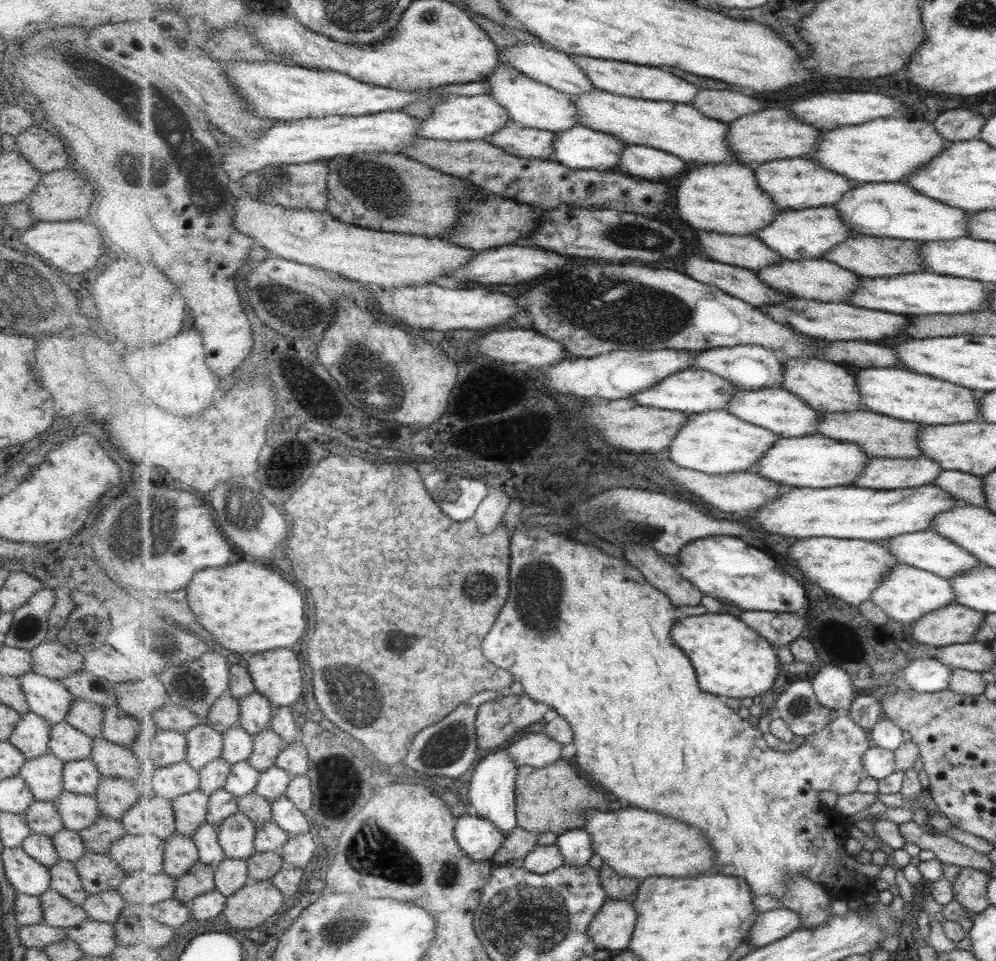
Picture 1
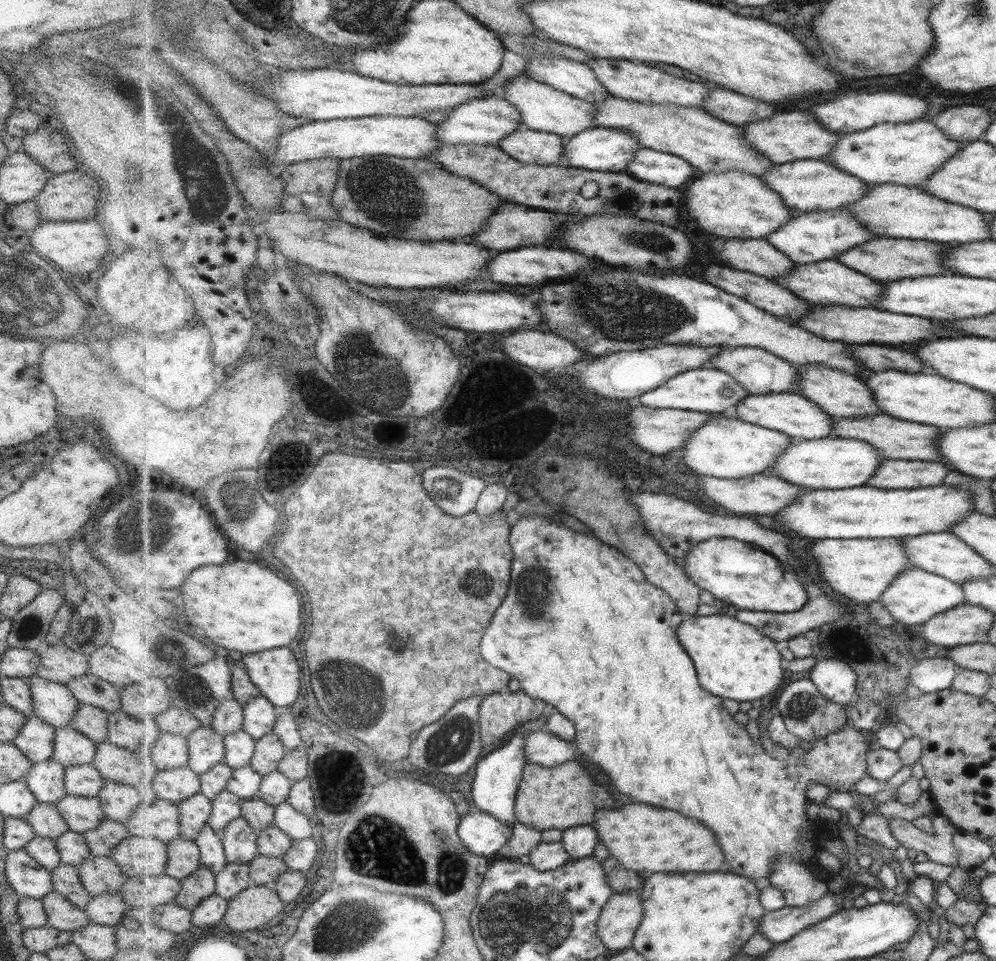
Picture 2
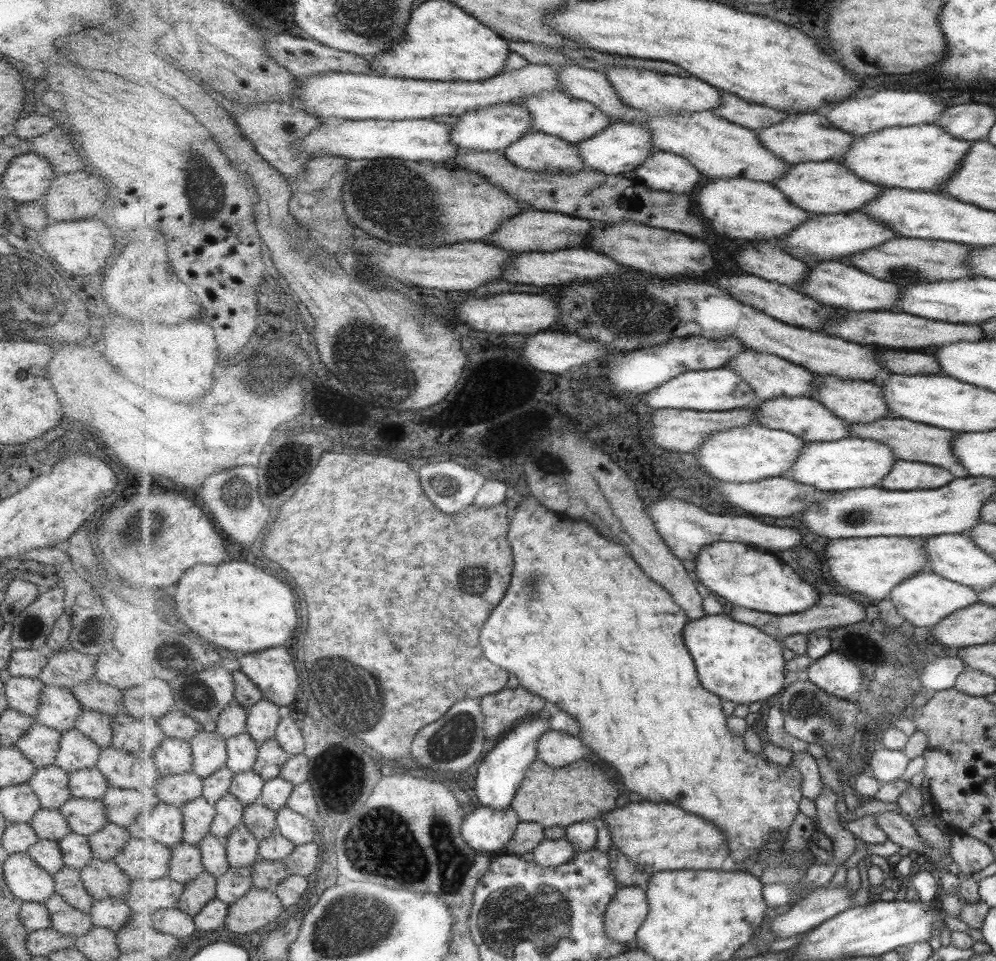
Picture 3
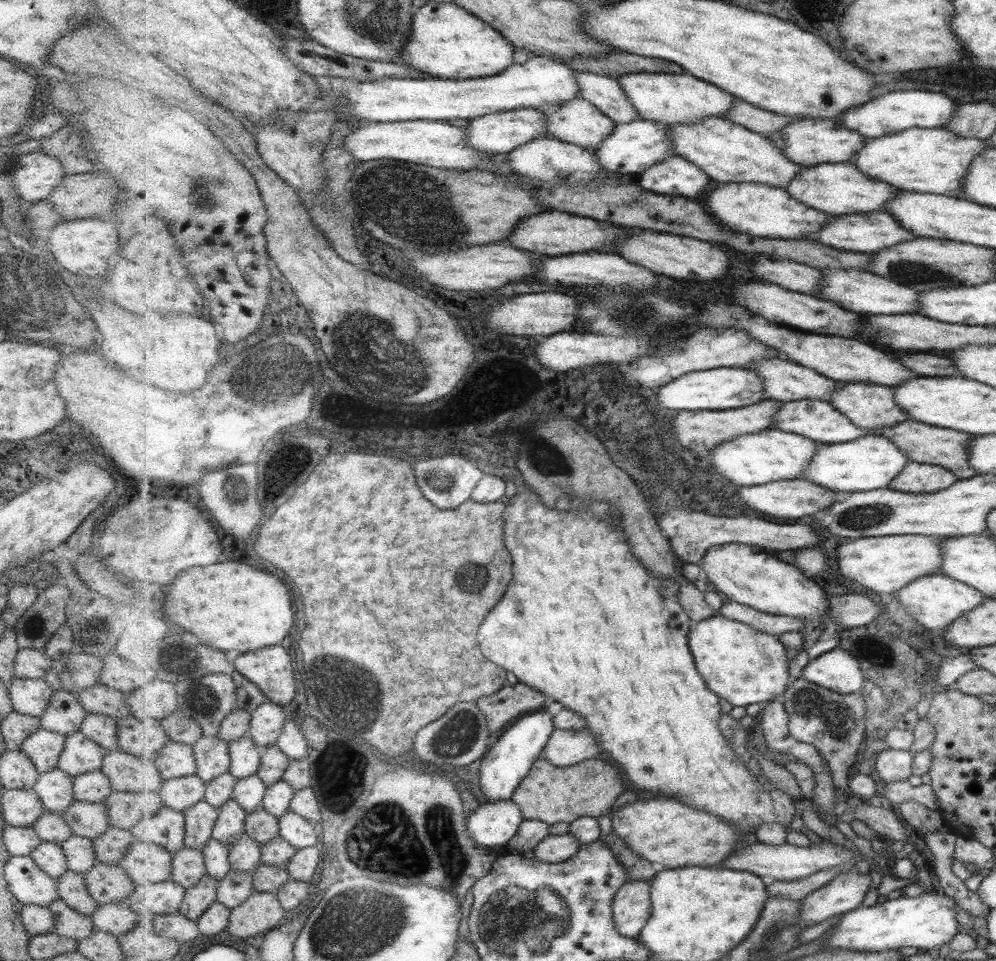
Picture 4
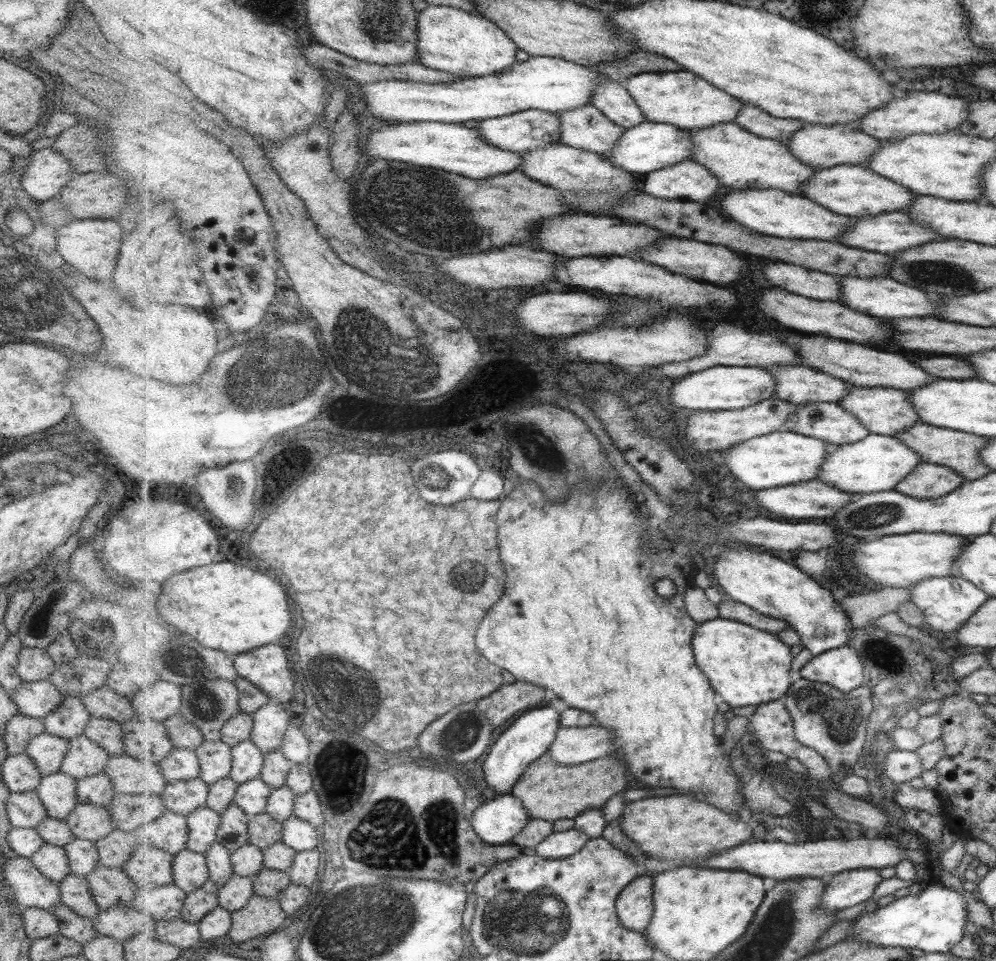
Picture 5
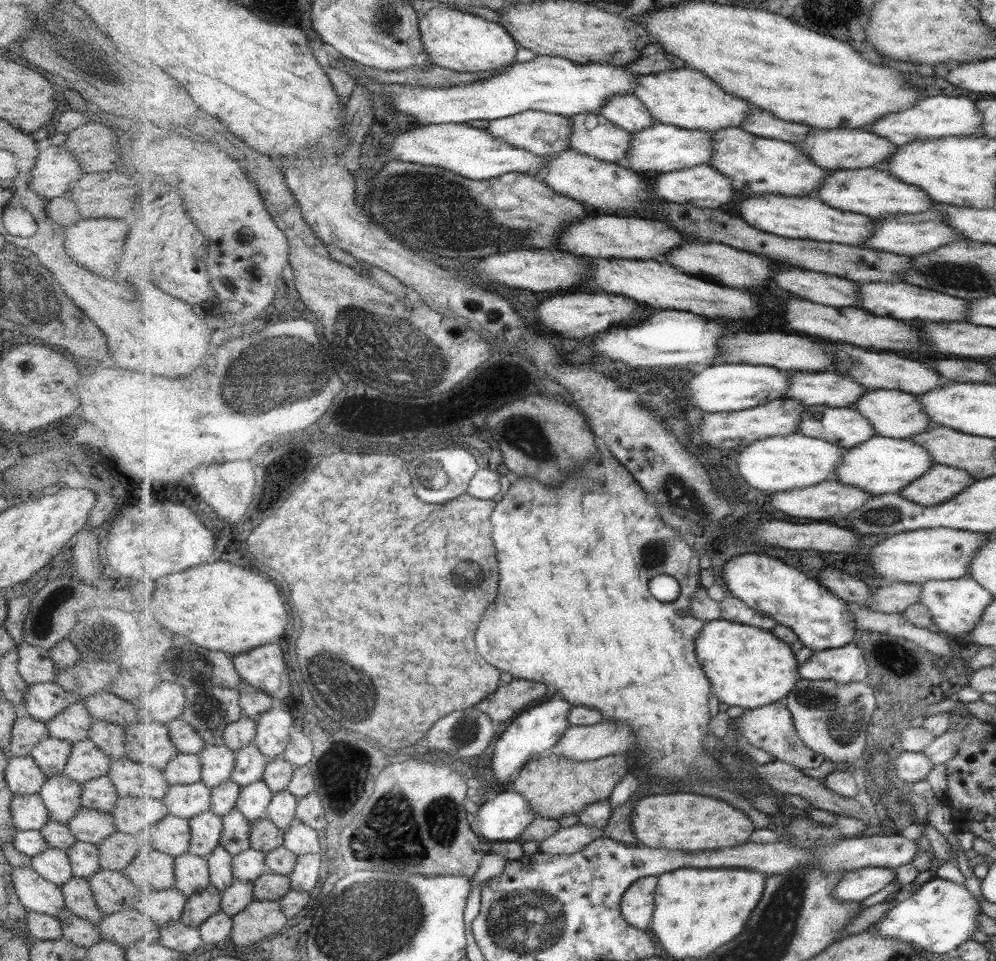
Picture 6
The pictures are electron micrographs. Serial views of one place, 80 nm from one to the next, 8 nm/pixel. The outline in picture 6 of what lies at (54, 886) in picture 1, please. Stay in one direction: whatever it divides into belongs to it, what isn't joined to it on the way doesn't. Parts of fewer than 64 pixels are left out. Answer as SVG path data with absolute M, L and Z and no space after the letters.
M72 876L60 886L64 907L75 916L83 918L97 925L101 920L102 912L95 904L89 883L86 879Z

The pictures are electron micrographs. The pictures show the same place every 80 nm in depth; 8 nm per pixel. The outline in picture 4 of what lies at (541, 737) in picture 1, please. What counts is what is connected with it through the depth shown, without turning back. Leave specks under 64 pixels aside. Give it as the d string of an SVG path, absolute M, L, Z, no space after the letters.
M556 729L543 757L555 766L569 767L580 762L596 759L602 753L600 742L589 729Z

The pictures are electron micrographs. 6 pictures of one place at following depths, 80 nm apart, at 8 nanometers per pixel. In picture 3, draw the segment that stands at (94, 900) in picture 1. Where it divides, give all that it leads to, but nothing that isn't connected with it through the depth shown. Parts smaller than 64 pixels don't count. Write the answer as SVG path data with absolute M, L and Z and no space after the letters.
M107 897L95 900L88 915L92 926L108 928L116 933L128 921L132 913L122 897Z

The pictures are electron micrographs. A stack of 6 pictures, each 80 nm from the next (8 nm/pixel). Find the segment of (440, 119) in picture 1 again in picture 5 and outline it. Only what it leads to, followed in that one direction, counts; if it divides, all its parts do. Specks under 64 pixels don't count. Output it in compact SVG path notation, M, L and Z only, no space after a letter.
M531 109L501 118L479 121L476 127L481 136L493 146L509 149L513 152L525 153L538 148L545 148L553 143L562 142L562 120L558 114L544 110Z

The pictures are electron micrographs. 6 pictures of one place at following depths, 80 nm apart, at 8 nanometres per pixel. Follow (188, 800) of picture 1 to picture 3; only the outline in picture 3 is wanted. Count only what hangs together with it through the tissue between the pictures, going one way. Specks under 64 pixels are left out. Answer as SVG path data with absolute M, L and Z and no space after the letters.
M203 796L180 809L184 815L184 842L199 846L211 832L213 821L217 817L217 807Z

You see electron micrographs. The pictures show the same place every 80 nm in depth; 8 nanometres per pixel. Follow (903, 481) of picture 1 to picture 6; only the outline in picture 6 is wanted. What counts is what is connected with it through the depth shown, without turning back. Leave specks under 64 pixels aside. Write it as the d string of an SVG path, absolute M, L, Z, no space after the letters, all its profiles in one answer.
M936 463L925 476L906 486L901 497L923 507L935 507L957 497L975 481L967 471Z

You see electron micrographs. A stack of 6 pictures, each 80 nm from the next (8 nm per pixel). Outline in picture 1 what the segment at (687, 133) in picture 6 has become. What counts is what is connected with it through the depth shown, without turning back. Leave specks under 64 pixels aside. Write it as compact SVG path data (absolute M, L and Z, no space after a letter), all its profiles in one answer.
M577 125L565 132L555 132L554 152L551 161L561 163L575 170L619 171L622 152L628 146L622 138L592 128Z

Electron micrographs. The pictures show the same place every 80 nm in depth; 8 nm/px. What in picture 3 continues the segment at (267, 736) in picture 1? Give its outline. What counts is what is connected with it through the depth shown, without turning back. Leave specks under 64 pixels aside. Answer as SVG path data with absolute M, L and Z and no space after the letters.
M276 738L259 744L259 748L258 761L254 766L256 773L266 781L281 777L283 767L291 755L280 745Z

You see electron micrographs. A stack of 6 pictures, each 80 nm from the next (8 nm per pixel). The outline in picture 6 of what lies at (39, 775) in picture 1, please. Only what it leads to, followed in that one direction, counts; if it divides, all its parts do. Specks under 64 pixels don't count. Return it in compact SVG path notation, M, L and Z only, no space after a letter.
M65 775L46 777L38 795L47 809L49 818L60 824L67 822L82 808L81 787L78 782Z

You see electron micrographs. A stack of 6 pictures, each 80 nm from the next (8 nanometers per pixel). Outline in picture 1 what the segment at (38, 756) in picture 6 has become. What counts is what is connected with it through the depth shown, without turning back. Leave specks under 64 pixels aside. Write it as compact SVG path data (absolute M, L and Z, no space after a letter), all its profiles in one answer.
M34 712L20 715L20 721L12 728L8 741L25 755L37 758L48 753L50 724Z

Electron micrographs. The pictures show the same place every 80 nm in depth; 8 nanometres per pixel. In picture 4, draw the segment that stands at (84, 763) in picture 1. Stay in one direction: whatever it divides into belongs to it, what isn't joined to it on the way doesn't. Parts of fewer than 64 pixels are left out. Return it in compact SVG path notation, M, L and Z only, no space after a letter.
M100 770L84 772L72 777L74 800L101 802L112 791L106 776Z

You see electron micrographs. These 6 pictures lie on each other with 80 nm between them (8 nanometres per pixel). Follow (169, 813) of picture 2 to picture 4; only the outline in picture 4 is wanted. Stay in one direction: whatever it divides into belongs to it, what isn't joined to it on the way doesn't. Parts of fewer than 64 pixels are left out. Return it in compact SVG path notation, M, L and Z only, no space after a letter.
M164 806L157 817L137 821L130 831L137 841L151 841L176 853L186 847L186 814Z

